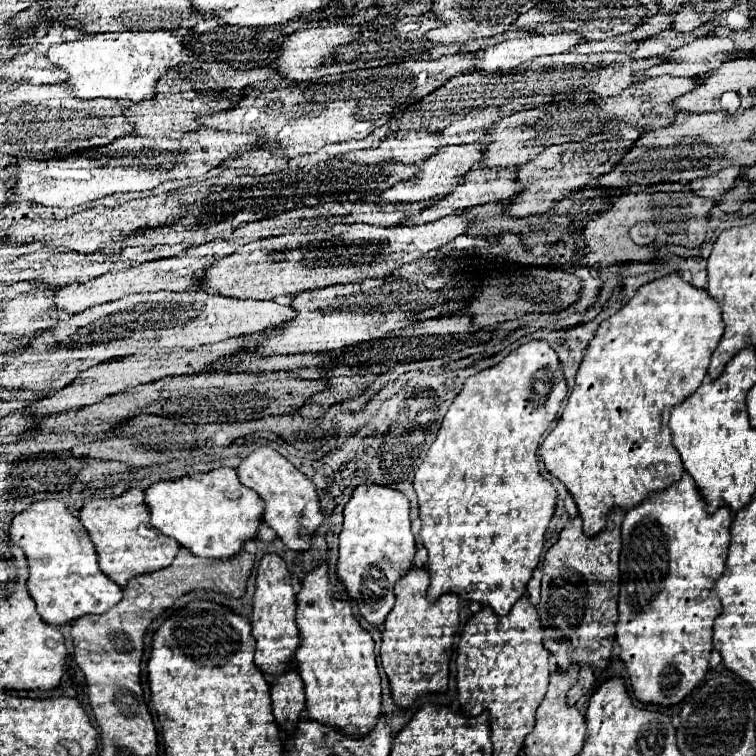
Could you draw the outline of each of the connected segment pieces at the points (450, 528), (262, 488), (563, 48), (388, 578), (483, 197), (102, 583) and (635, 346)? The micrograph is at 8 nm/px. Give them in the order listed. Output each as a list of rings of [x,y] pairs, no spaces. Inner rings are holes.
[[[530,341],[522,347],[518,347],[516,351],[512,351],[508,357],[504,357],[502,363],[498,363],[496,367],[490,367],[490,369],[466,379],[464,389],[452,401],[452,405],[442,421],[442,427],[438,431],[436,441],[432,443],[428,455],[424,457],[420,469],[414,475],[414,491],[418,495],[418,509],[420,509],[420,519],[422,519],[420,539],[428,551],[428,565],[426,567],[428,567],[428,575],[430,575],[430,587],[428,587],[430,601],[438,601],[440,595],[446,595],[446,593],[456,593],[464,601],[478,601],[482,607],[490,607],[496,615],[508,615],[512,605],[526,593],[526,583],[530,581],[534,569],[540,563],[544,535],[546,535],[548,523],[556,511],[556,489],[540,473],[538,447],[540,447],[540,441],[544,439],[550,423],[558,417],[560,405],[566,397],[566,391],[568,391],[568,387],[566,387],[558,357],[556,357],[556,353],[552,353],[552,347],[546,341]]]
[[[254,445],[254,453],[248,455],[238,467],[238,479],[246,487],[254,489],[266,503],[264,521],[270,525],[276,535],[284,541],[284,545],[292,551],[308,551],[310,539],[316,529],[324,523],[324,515],[320,511],[316,485],[300,473],[288,459],[284,459],[270,445]]]
[[[558,33],[558,35],[528,35],[520,39],[502,41],[488,49],[478,51],[476,71],[510,71],[526,61],[532,61],[542,55],[566,53],[568,49],[584,43],[582,35],[576,33]]]
[[[370,485],[356,487],[352,499],[344,509],[344,527],[340,533],[340,557],[336,575],[350,599],[364,599],[364,595],[388,595],[394,583],[412,569],[416,555],[416,541],[410,531],[410,503],[406,495],[396,489]]]
[[[484,165],[484,167],[478,167],[476,171],[472,171],[472,175],[468,175],[468,179],[464,183],[460,183],[460,187],[456,187],[450,195],[446,195],[444,199],[438,199],[436,205],[420,211],[420,215],[412,215],[412,219],[408,219],[408,225],[422,225],[428,221],[436,221],[440,217],[458,213],[468,207],[484,205],[490,201],[504,201],[504,199],[518,195],[520,191],[522,191],[522,185],[518,183],[518,169],[516,167],[486,167]]]
[[[44,499],[12,519],[12,543],[22,547],[30,567],[28,591],[48,625],[66,625],[84,615],[102,615],[122,599],[122,589],[100,571],[94,543],[66,503]]]
[[[670,273],[658,281],[652,281],[644,287],[640,287],[636,291],[636,295],[616,313],[612,315],[608,321],[604,321],[594,339],[590,341],[588,349],[586,349],[586,355],[584,355],[584,361],[580,363],[580,369],[578,369],[578,375],[576,375],[576,385],[568,397],[568,403],[564,407],[564,413],[558,421],[554,421],[552,425],[552,431],[548,433],[548,437],[544,439],[542,447],[540,447],[540,457],[546,465],[546,471],[554,477],[558,477],[564,487],[568,489],[568,493],[572,495],[576,507],[578,507],[578,515],[580,517],[602,517],[606,515],[612,507],[620,507],[624,511],[628,509],[634,509],[638,507],[642,501],[646,501],[652,493],[660,493],[664,491],[664,487],[668,489],[672,483],[680,481],[682,473],[684,473],[684,467],[682,467],[682,461],[680,461],[680,455],[676,451],[676,447],[672,447],[672,435],[670,435],[670,429],[668,429],[668,417],[670,417],[670,411],[672,407],[680,405],[684,399],[688,399],[692,393],[696,393],[696,389],[702,385],[702,379],[708,371],[708,365],[710,365],[710,357],[722,337],[722,331],[724,331],[724,323],[722,323],[722,315],[720,315],[720,307],[718,303],[714,303],[714,299],[704,291],[704,289],[694,289],[690,283],[682,281],[682,277],[678,273]]]

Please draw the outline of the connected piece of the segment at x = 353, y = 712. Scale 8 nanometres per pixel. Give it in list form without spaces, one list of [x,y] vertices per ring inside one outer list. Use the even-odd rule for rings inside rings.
[[[322,565],[306,575],[298,593],[296,623],[302,645],[296,651],[296,665],[304,681],[306,711],[312,721],[334,729],[340,727],[350,737],[364,737],[376,727],[382,713],[374,641],[352,615],[352,603],[334,599],[330,587],[328,569]]]

